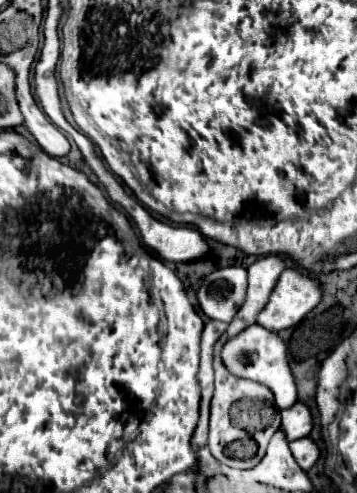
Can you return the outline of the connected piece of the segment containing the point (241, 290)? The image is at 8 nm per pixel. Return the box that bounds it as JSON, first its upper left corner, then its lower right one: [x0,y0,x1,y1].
[198,266,248,322]

